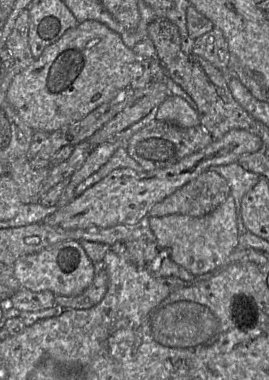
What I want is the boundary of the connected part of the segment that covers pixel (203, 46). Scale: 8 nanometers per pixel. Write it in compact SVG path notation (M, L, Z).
M215 28L194 40L193 55L197 55L216 68L225 71L230 60L227 41L221 30Z

